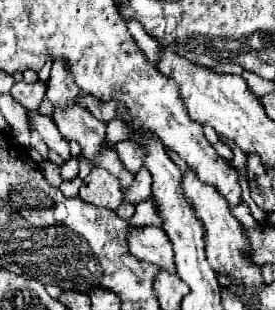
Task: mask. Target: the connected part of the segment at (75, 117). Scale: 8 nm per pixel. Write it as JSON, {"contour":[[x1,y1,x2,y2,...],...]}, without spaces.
{"contour":[[78,104,68,106,68,110,54,110,52,112,52,120,56,122,60,134,64,134,64,138,68,138,70,142,76,140,82,148,82,154,90,160,94,160,100,168,108,170,110,174,120,178,122,190,126,190,132,180,134,174,130,174,122,162,116,156,114,148,104,148,104,136,106,136,106,124,96,120,92,114,88,114,88,110,80,108]]}

